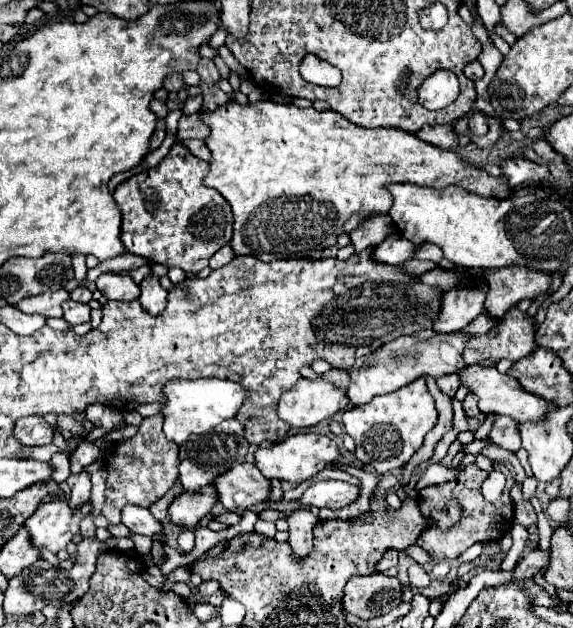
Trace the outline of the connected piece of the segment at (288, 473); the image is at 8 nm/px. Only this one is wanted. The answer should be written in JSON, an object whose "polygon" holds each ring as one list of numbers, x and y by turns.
{"polygon":[[302,432,302,434,288,436,282,442,276,442,272,448,258,448,254,456,256,456,256,468,266,478,278,478,278,480,300,484,300,482,316,476,330,464,336,464,340,458,340,450,338,450,338,444,328,436,314,434,314,432,306,432,306,434]]}

